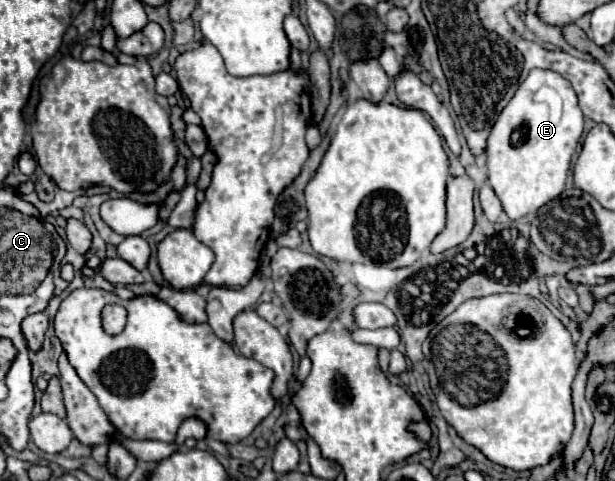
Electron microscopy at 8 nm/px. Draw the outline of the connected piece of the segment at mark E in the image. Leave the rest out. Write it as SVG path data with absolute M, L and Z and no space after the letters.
M533 69L519 85L487 139L487 179L509 219L537 213L539 207L561 195L583 121L571 83L555 71Z

